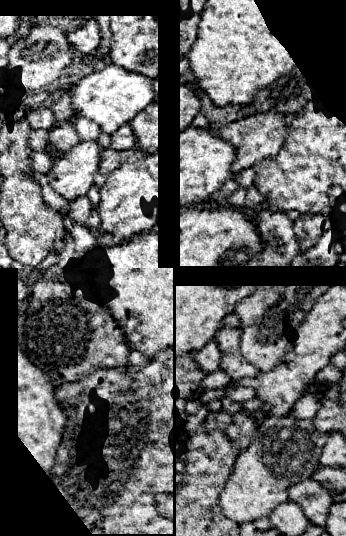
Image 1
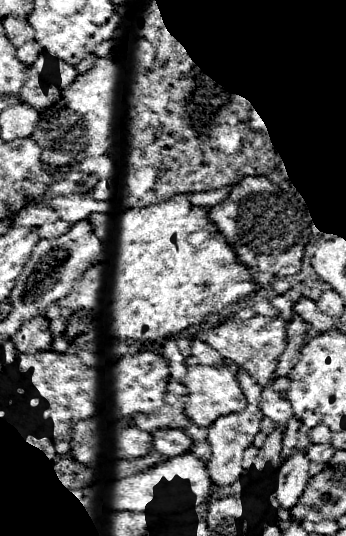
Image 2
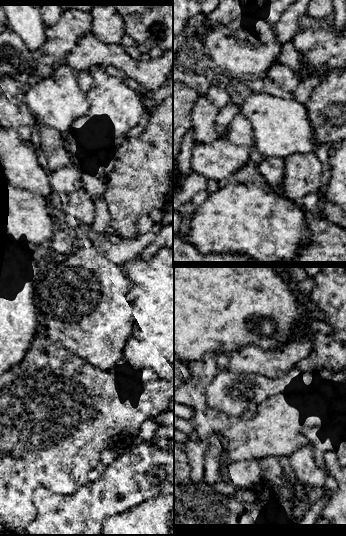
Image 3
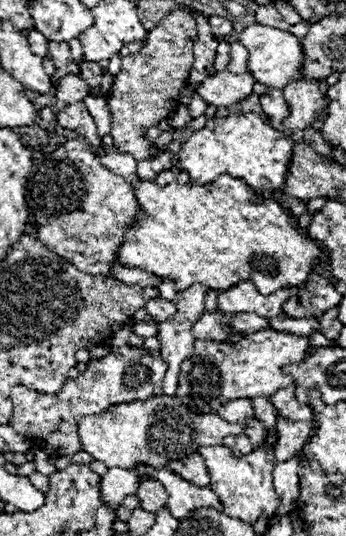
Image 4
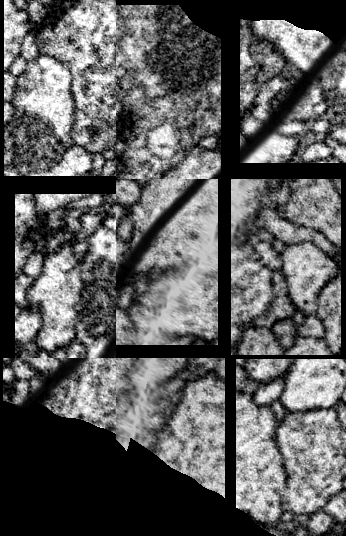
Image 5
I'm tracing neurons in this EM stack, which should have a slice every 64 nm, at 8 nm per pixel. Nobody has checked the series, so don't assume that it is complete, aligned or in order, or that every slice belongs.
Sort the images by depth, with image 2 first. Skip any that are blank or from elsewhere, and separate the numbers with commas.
2, 5, 1, 3, 4

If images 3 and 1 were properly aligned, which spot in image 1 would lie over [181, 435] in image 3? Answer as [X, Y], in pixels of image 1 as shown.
[225, 401]

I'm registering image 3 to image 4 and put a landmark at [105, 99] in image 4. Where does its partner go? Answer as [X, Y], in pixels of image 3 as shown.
[102, 187]

